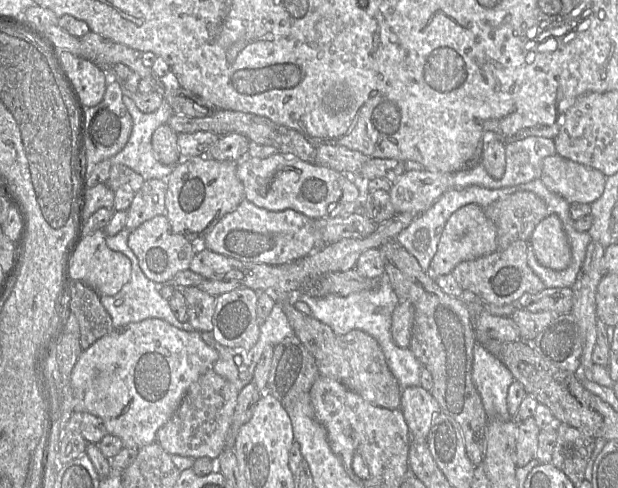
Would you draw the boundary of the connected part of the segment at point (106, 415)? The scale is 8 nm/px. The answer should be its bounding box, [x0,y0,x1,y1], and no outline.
[71,318,218,449]

